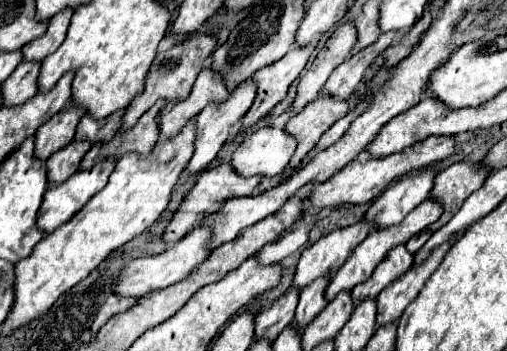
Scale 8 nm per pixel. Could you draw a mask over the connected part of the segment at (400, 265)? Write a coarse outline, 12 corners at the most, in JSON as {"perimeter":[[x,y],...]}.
{"perimeter":[[405,244],[391,248],[371,278],[351,290],[353,304],[377,294],[413,264]]}

